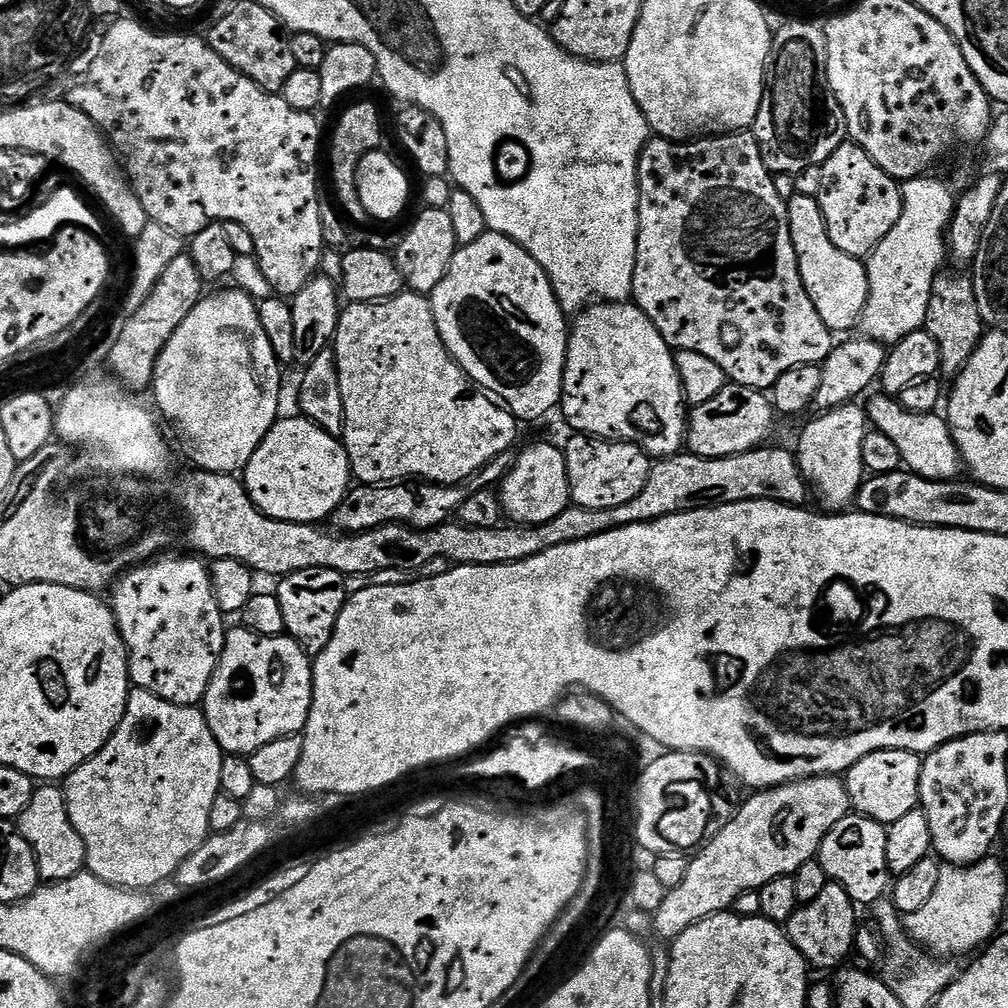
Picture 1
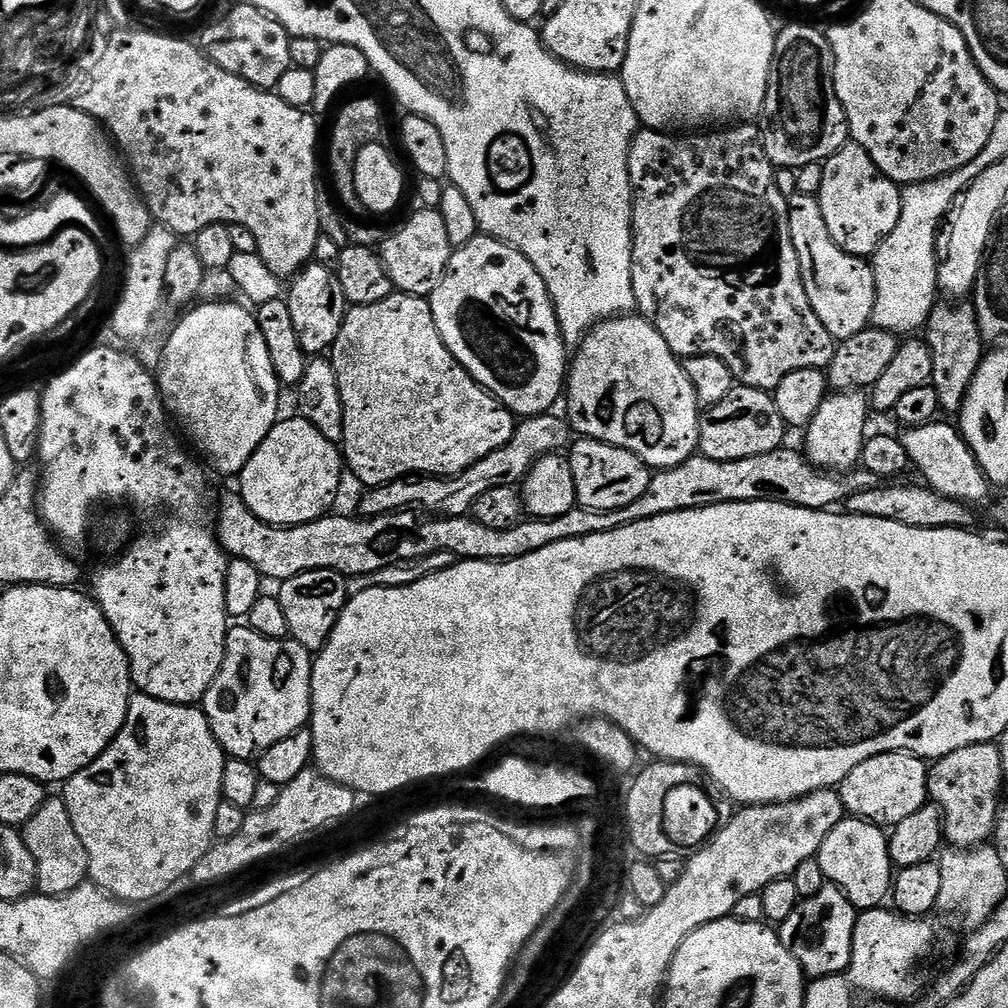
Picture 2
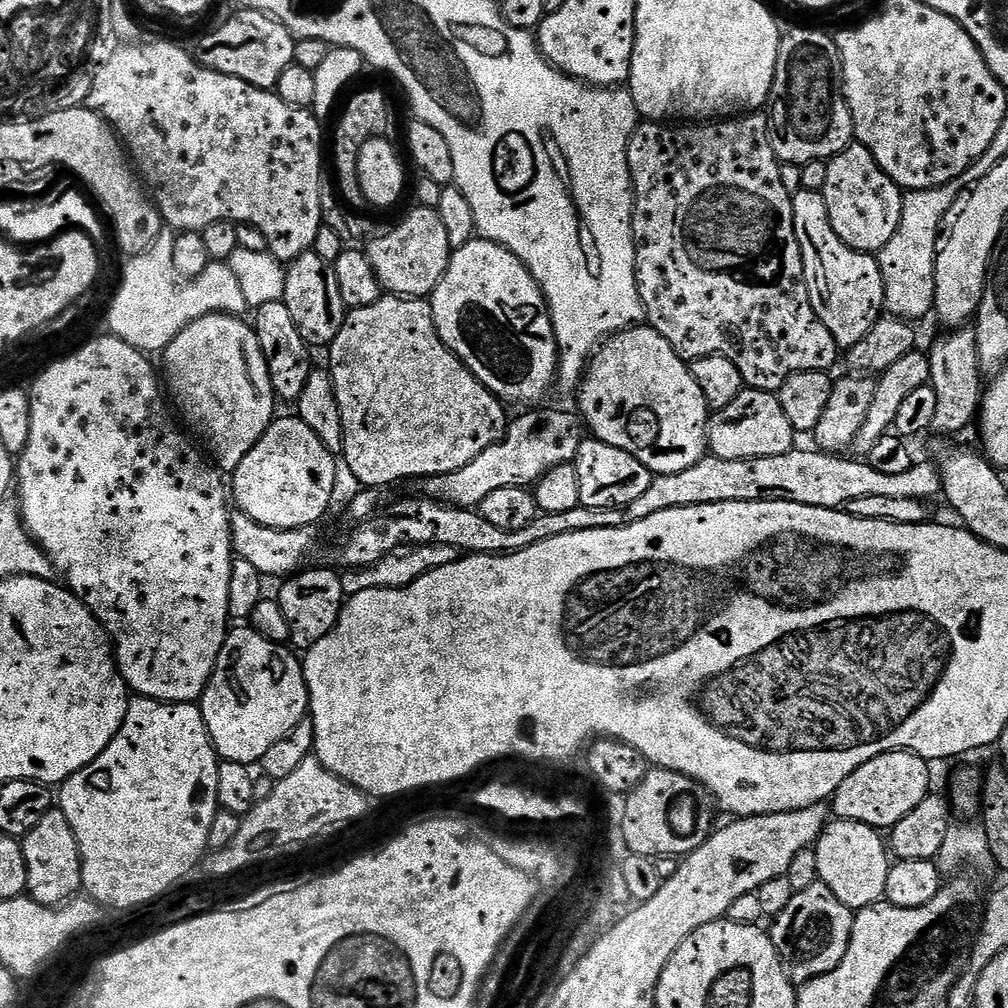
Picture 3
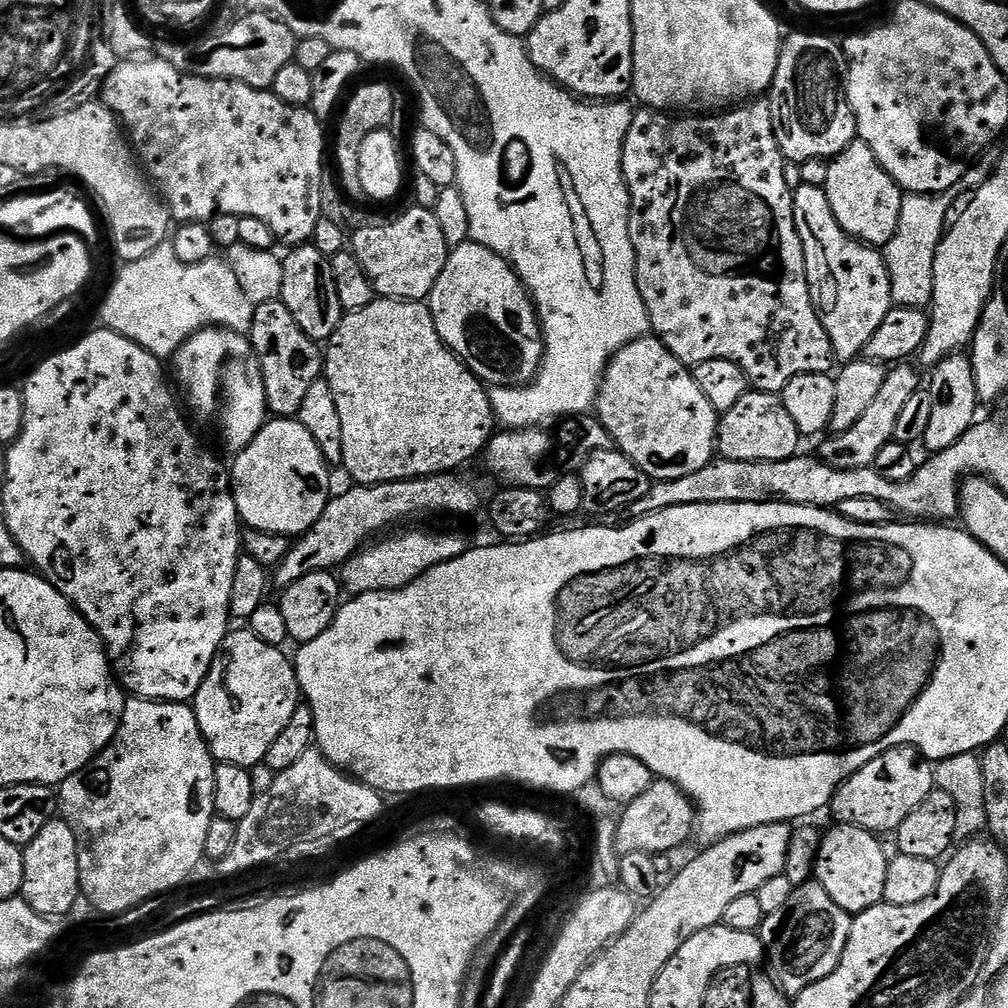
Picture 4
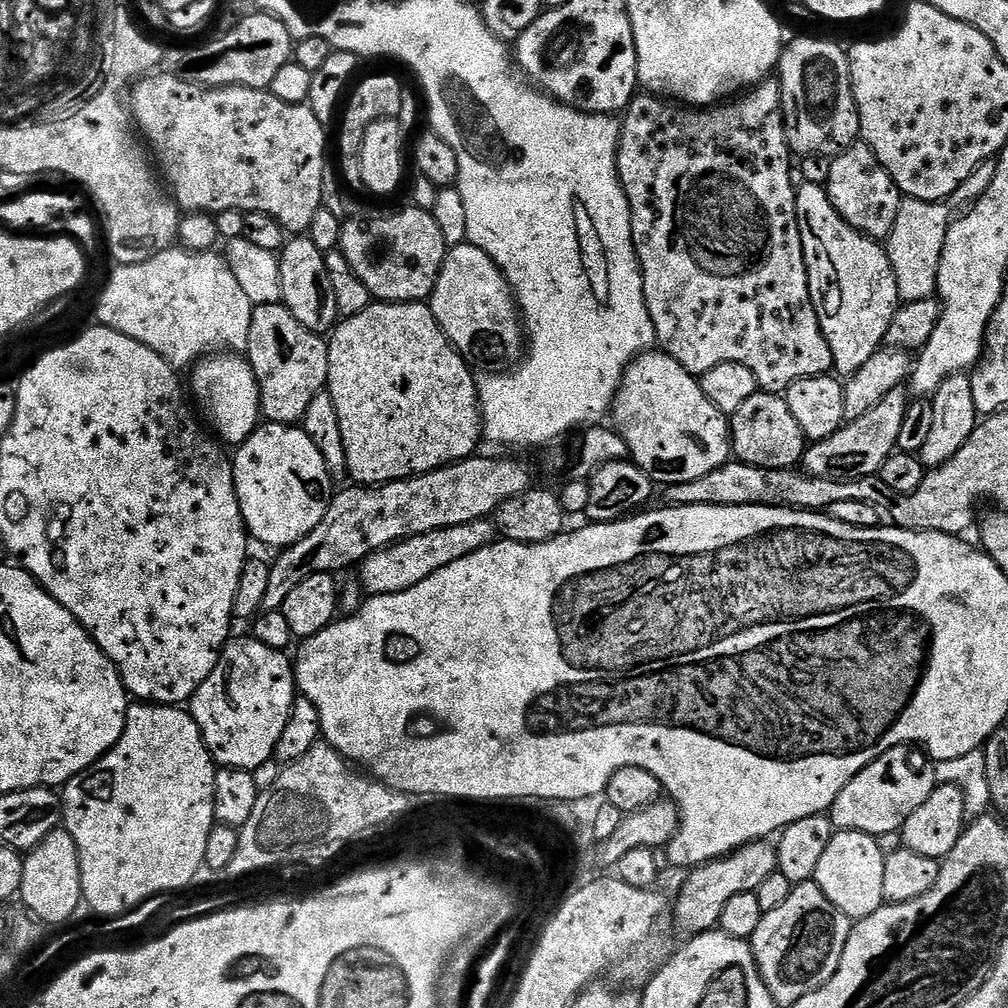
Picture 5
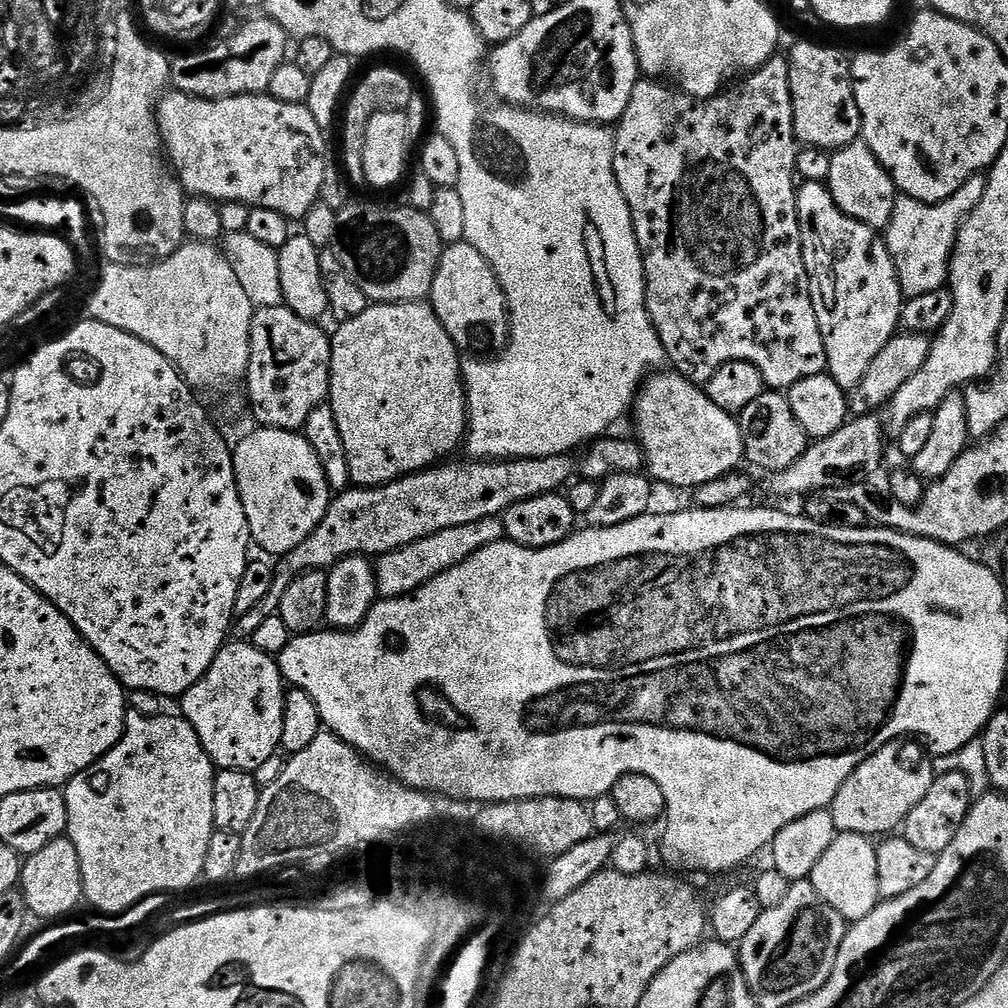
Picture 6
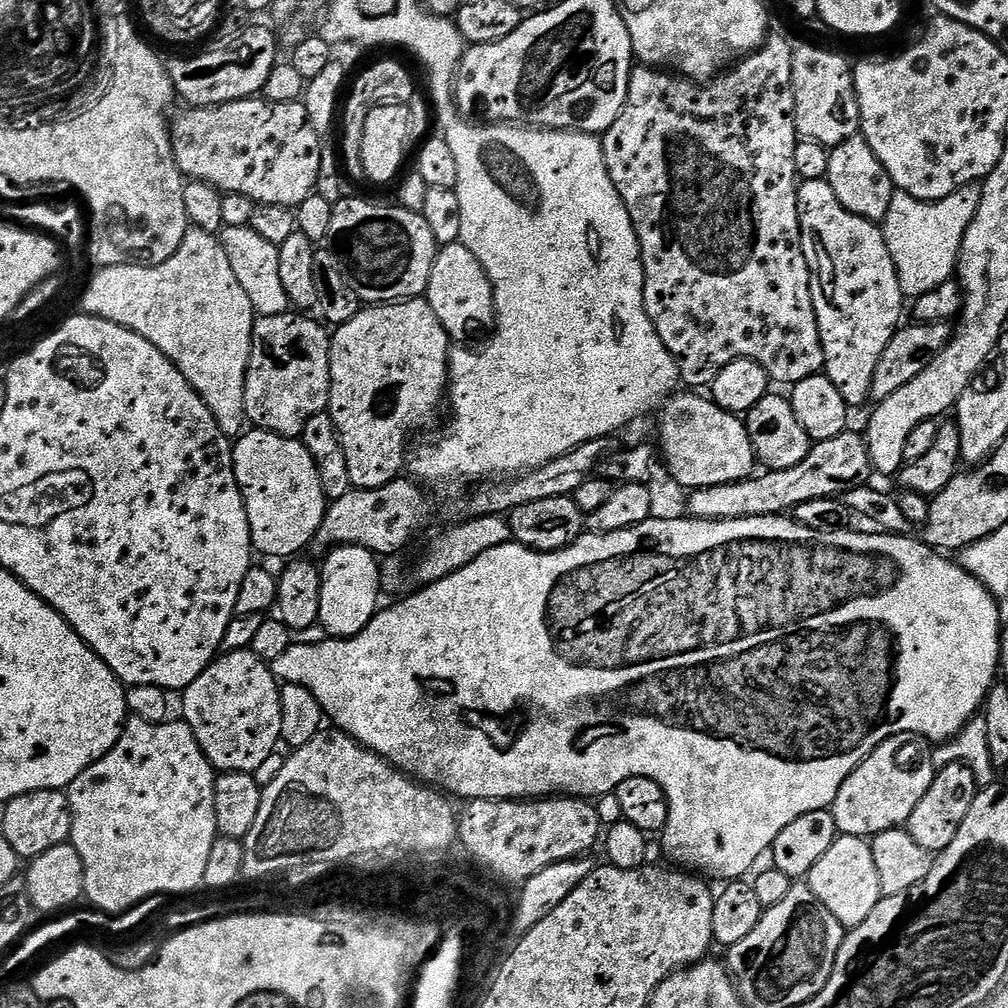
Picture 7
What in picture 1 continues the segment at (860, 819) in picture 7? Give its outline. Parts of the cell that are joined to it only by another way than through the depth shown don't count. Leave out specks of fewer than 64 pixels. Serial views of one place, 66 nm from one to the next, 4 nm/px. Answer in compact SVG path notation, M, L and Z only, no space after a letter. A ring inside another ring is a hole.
M882 750L866 754L855 766L848 769L849 805L859 815L876 820L885 826L898 822L910 814L920 803L920 761L921 757L906 750Z

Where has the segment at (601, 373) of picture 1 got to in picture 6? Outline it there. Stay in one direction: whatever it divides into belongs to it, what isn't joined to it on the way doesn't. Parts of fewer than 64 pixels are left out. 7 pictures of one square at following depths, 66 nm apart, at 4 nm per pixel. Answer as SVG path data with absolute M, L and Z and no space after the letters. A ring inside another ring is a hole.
M660 370L645 379L630 416L636 419L634 436L644 452L647 475L657 485L695 490L745 463L739 419L714 406L701 385L691 384L675 370Z

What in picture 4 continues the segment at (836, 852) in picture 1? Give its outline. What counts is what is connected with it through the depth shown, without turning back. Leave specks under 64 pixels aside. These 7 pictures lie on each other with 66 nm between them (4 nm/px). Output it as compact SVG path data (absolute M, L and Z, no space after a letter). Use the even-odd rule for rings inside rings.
M841 824L825 831L820 841L815 883L822 885L826 894L830 894L830 898L834 898L834 902L849 914L865 912L883 901L890 856L884 853L883 846L876 840L879 839L865 828Z

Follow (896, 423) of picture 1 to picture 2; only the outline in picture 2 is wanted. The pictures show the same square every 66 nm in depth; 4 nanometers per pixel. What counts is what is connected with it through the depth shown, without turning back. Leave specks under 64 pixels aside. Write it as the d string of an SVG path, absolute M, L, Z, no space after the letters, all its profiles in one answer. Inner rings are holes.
M933 422L923 424L917 428L909 428L902 436L902 443L906 451L911 467L921 472L923 483L932 488L938 494L950 496L955 500L961 500L963 504L977 506L988 496L990 485L982 466L978 464L978 458L970 450L968 443L960 435L959 427Z

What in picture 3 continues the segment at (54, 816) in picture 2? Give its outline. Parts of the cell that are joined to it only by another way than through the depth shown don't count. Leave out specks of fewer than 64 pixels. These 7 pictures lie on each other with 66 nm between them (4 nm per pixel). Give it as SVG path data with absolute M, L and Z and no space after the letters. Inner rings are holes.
M58 810L50 811L30 834L22 837L26 870L28 871L28 891L34 902L47 908L63 906L81 891L82 858L78 850L78 842L74 838L74 830L70 830L70 822L66 822L66 814Z

